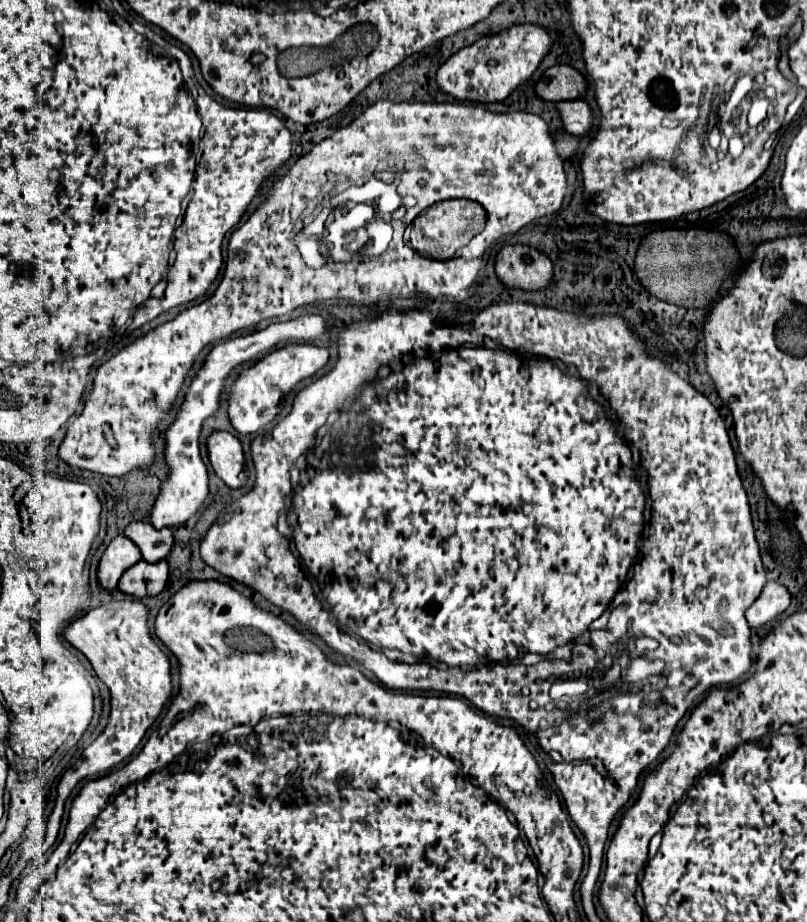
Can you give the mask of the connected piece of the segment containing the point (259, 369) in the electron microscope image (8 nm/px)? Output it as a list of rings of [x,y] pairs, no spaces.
[[[289,344],[275,352],[263,356],[257,364],[243,370],[231,386],[229,396],[229,420],[233,428],[241,434],[255,434],[265,424],[269,424],[279,412],[279,398],[287,396],[293,386],[309,376],[313,376],[319,368],[323,368],[329,360],[327,348],[315,344]]]

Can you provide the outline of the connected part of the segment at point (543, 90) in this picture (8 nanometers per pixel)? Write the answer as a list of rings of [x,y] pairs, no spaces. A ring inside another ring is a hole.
[[[571,66],[547,68],[543,78],[535,86],[537,96],[549,102],[577,100],[585,94],[585,90],[587,90],[585,78]]]

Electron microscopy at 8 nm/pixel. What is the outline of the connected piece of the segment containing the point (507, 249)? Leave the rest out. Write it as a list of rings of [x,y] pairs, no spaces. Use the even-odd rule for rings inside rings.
[[[503,246],[495,258],[495,274],[509,288],[541,290],[551,282],[553,264],[531,246]]]

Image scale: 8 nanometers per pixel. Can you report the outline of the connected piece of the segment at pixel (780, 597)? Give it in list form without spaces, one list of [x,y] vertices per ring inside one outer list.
[[[767,582],[761,590],[759,598],[745,610],[745,618],[749,626],[757,628],[771,622],[779,612],[783,612],[791,604],[791,596],[785,586],[777,582]]]

